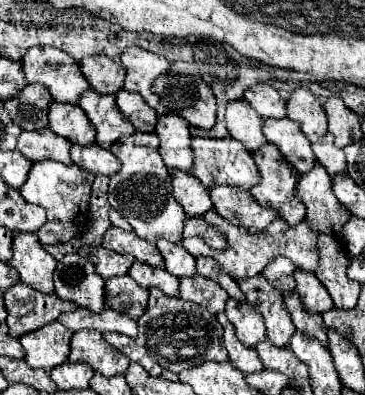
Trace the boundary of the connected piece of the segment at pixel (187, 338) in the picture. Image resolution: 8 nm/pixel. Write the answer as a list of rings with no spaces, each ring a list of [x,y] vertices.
[[[157,287],[149,289],[147,311],[139,317],[139,347],[145,347],[149,355],[157,359],[163,369],[181,373],[183,369],[197,367],[205,361],[227,361],[227,349],[223,347],[223,327],[219,325],[215,313],[179,297],[163,295]]]

